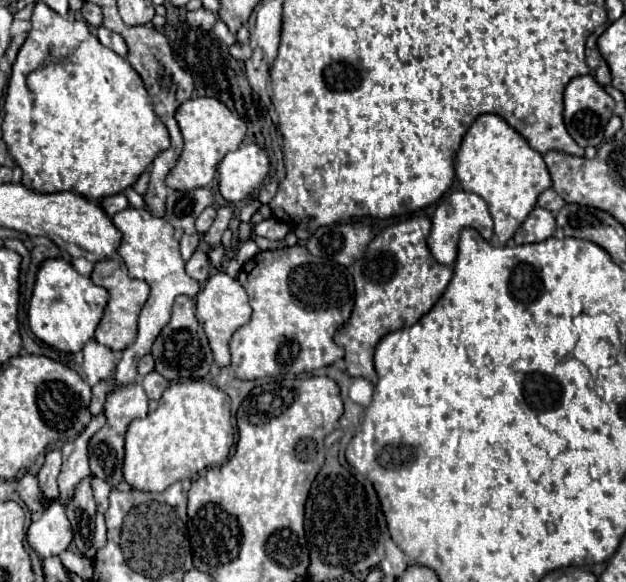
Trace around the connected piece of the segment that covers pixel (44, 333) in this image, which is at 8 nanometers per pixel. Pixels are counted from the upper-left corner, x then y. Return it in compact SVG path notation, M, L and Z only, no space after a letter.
M65 257L43 259L35 275L33 295L29 303L29 327L43 343L65 351L79 351L91 337L101 321L109 293L95 285L89 277L79 275Z

